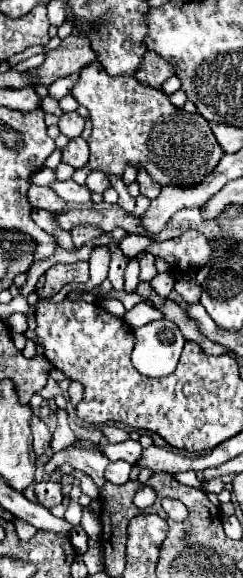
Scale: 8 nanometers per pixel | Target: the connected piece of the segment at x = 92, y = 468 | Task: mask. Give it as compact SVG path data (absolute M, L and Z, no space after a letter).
M78 440L76 446L64 448L60 452L56 452L48 464L44 466L46 472L52 472L54 468L62 466L64 462L72 464L76 470L92 476L92 480L98 484L98 488L102 488L102 480L104 480L104 470L110 464L110 460L106 458L106 454L102 450L98 450L98 446L90 440Z

